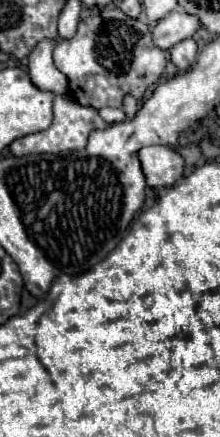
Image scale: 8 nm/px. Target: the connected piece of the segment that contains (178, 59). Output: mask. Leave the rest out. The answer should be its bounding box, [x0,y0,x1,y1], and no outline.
[169,38,197,70]

